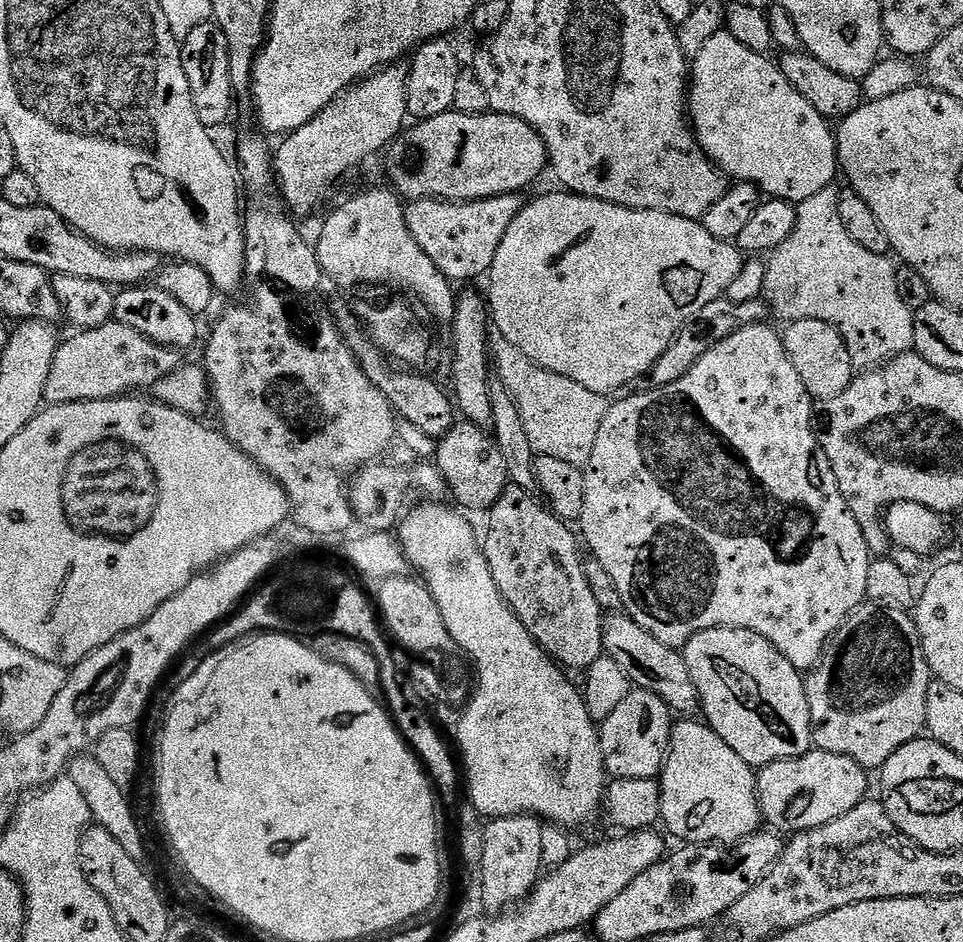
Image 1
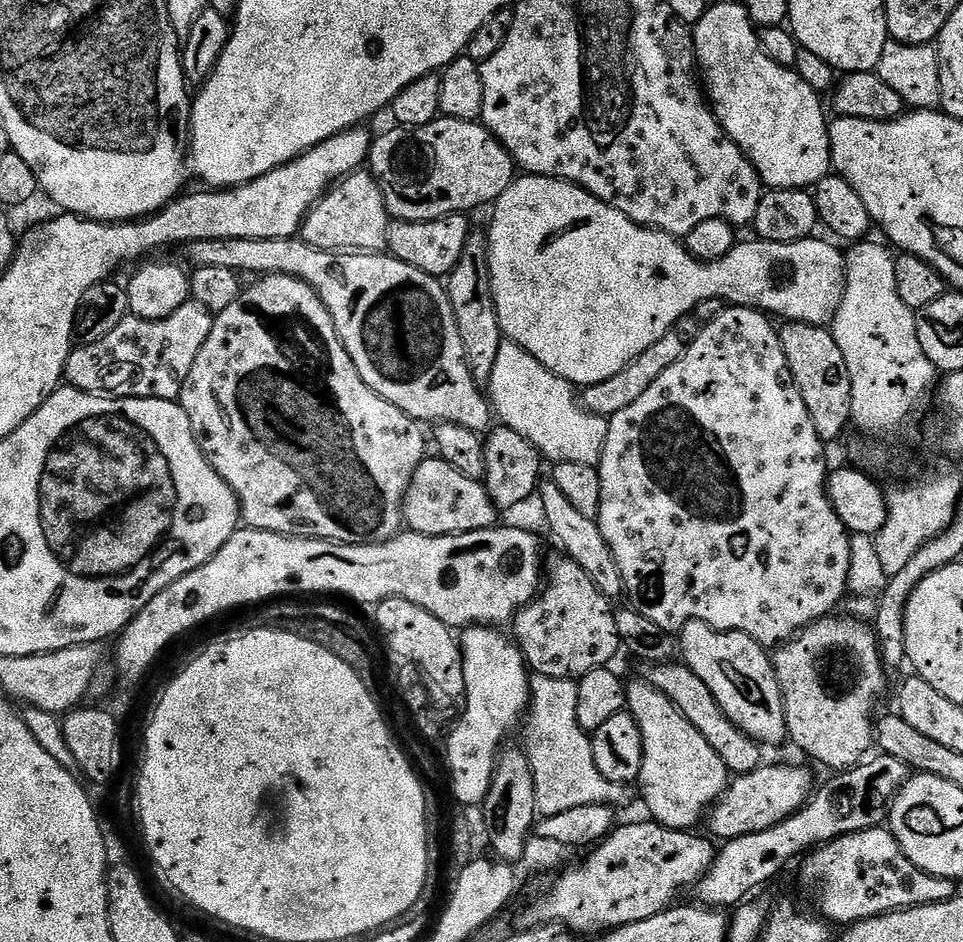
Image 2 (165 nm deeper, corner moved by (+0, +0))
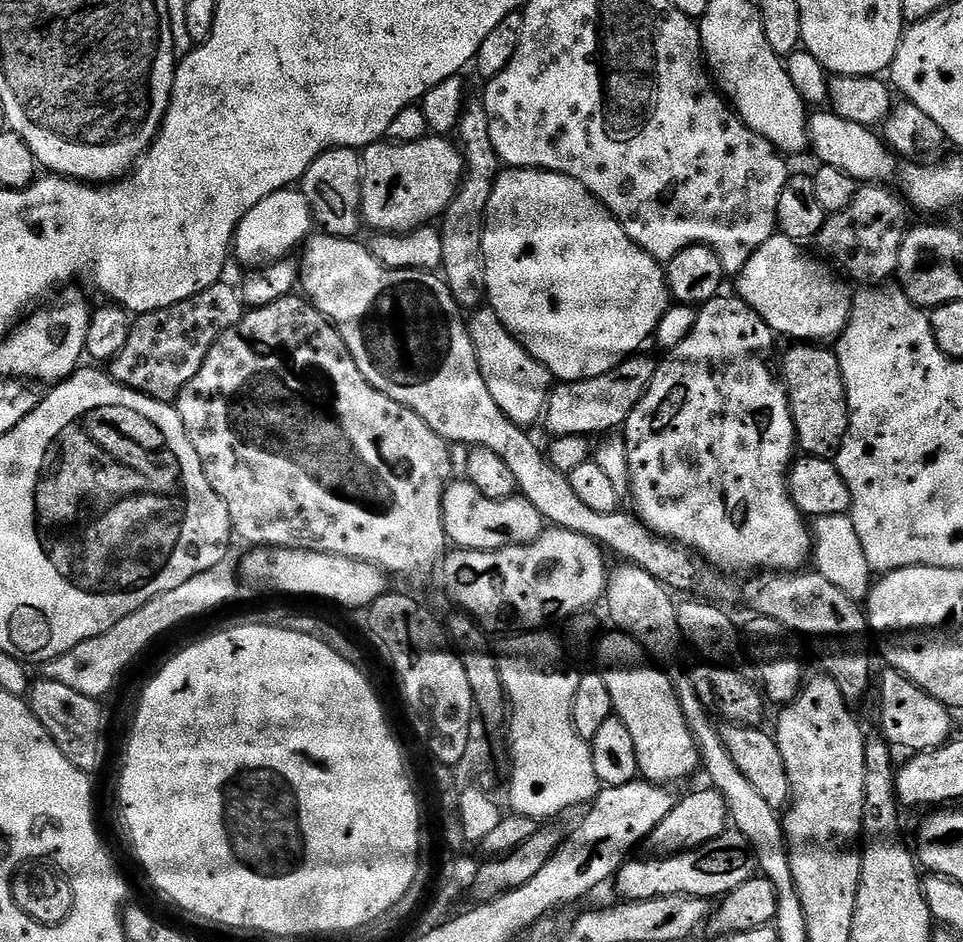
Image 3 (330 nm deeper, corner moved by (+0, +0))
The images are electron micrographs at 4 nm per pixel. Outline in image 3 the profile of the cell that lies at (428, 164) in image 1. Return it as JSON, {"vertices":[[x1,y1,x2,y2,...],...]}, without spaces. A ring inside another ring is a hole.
{"vertices":[[429,134,409,144,369,144,362,152,362,167,364,173,360,179,360,215,363,223,367,227,369,224,373,228,371,231,376,234,399,234,431,225,437,218,443,217,460,186,464,174,464,158,451,139]]}

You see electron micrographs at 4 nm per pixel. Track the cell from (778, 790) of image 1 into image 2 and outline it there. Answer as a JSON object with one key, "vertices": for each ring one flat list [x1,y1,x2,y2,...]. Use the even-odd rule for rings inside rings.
{"vertices":[[767,764,755,768,753,772,739,773,712,805,706,816,706,825,709,828,707,831,717,841,727,842,746,834,770,830,808,803,808,797,814,791,810,769,799,768,796,764]]}

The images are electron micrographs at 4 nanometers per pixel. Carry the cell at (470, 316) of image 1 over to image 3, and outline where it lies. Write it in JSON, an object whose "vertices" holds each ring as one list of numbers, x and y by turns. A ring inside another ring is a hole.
{"vertices":[[469,99,465,103,454,136,464,158,464,174,456,190,456,196,438,224,442,238,440,268,444,283,448,285,450,294,461,309,475,310,485,303,488,291,482,250,484,217,488,214,488,202,494,190,494,182,502,171,502,165,494,150,494,142,490,142,489,119,486,118,486,110,479,99]]}

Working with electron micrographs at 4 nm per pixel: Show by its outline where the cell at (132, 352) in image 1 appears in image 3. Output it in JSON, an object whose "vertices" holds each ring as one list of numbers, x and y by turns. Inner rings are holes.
{"vertices":[[221,282,169,308,137,315,128,329,126,346,122,346,120,353,110,361,112,380,155,400,175,401,186,382,190,382,190,378,194,378,194,374,202,370,202,362,206,362,206,354,214,346,216,339,235,326,244,317,245,311,246,305,241,293,237,289,235,292,227,282]]}

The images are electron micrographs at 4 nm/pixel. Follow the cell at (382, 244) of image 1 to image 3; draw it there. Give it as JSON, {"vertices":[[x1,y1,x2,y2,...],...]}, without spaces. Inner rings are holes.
{"vertices":[[337,147,323,152,306,170,304,179,298,185,298,191,308,203,313,221,319,226,321,224,324,227,321,229,327,235,352,238,362,228,360,179,363,173,362,156,357,149]]}

